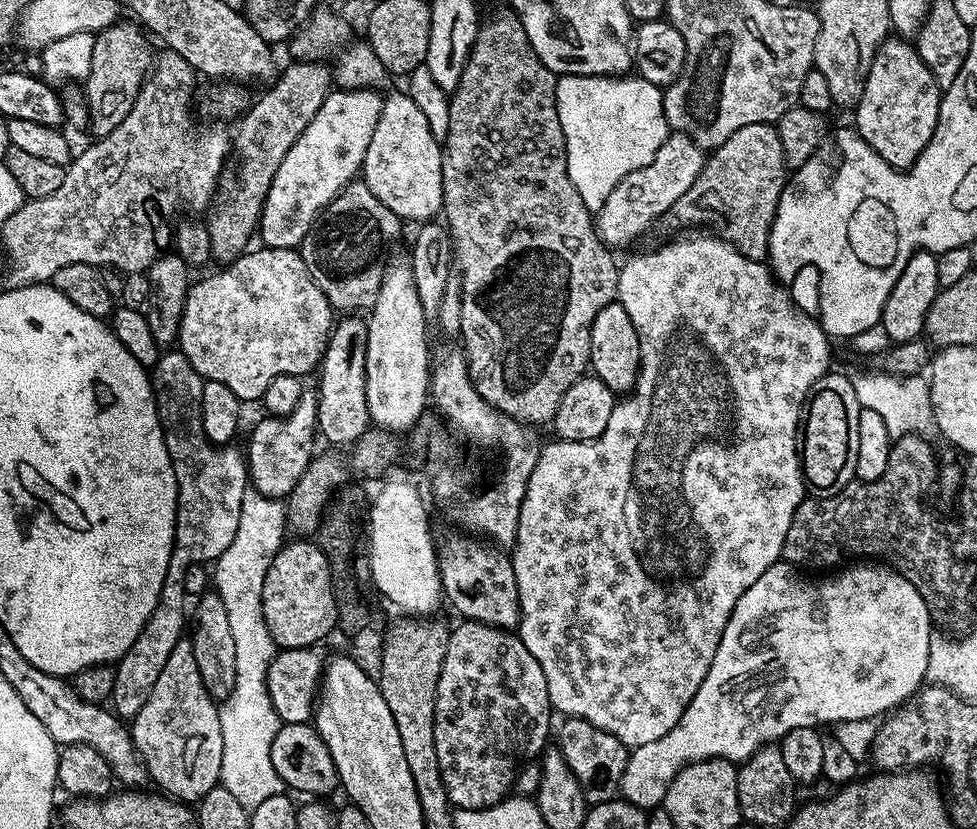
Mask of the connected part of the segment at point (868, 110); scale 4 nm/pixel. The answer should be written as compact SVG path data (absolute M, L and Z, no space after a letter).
M889 38L876 49L862 98L856 103L855 131L890 166L907 170L922 154L934 134L940 113L942 90L934 82L926 62L907 39Z

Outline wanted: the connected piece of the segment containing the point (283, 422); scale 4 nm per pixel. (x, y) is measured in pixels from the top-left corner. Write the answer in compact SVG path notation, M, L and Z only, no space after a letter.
M306 390L288 416L268 416L253 426L252 433L248 436L248 448L246 447L248 479L251 487L262 495L280 500L291 496L294 486L298 486L298 478L302 478L306 466L312 461L312 447L318 441L317 399L315 391Z

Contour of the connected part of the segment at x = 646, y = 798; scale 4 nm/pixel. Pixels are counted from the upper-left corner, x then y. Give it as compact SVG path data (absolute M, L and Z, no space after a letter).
M777 562L770 566L770 570L766 570L766 574L762 574L762 578L758 578L758 582L754 582L754 586L750 586L750 590L746 590L742 594L742 598L738 598L738 602L730 614L730 622L726 622L722 642L718 642L714 662L710 664L710 670L706 674L706 678L702 680L698 694L694 696L690 706L686 708L682 718L676 723L674 730L670 730L670 734L658 738L658 742L646 742L646 746L638 746L629 751L626 770L622 770L622 782L620 783L619 795L623 799L645 810L659 809L666 798L666 790L670 790L670 782L674 782L674 778L687 764L693 764L699 760L743 762L764 745L776 744L795 728L816 728L821 726L820 724L835 726L851 720L880 718L899 709L901 705L911 701L919 693L928 675L930 642L934 635L934 621L922 594L918 594L918 590L906 578L902 578L902 574L898 574L883 562L856 562L853 564L856 564L853 568L844 566L831 574L821 575L824 576L821 580L811 580L808 577L811 575L797 570L793 565L787 562Z

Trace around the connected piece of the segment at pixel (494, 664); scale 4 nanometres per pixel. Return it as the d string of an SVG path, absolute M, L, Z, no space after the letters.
M464 620L457 628L453 627L448 633L446 658L442 662L442 674L438 678L434 710L434 750L438 750L438 766L442 770L442 782L446 786L450 803L456 808L489 808L505 799L513 791L520 769L525 764L535 761L549 747L550 733L553 731L552 716L554 717L554 709L548 702L546 674L542 674L542 666L538 666L538 658L534 658L534 654L526 650L526 646L515 631L479 624L476 620Z

